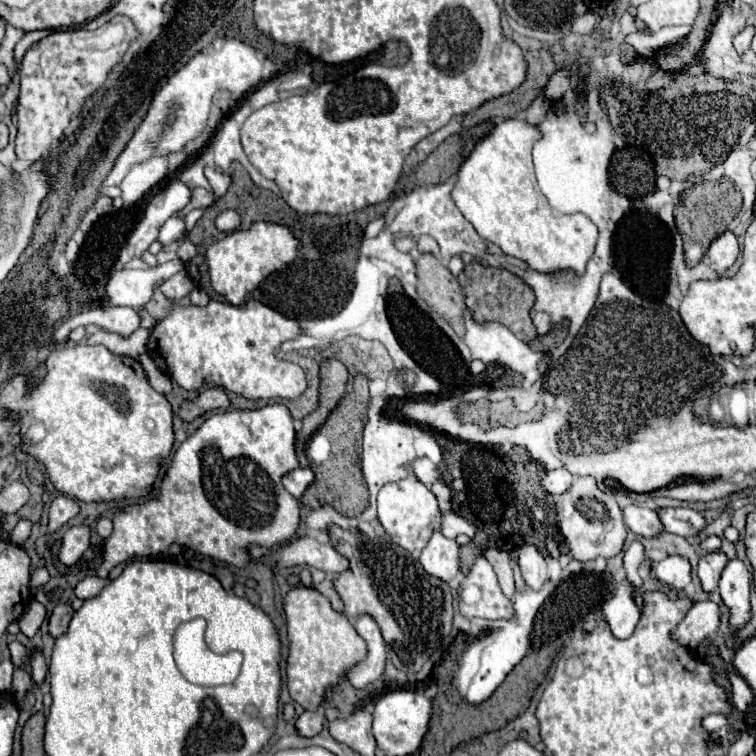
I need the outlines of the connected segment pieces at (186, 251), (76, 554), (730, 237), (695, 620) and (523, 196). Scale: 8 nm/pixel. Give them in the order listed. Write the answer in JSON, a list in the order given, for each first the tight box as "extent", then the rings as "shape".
[{"extent":[177,240,197,262],"shape":[[[185,240],[185,242],[177,248],[177,256],[179,256],[183,262],[189,262],[195,254],[197,254],[197,248],[195,248],[195,244],[193,244],[191,240]]]},{"extent":[59,524,89,566],"shape":[[[83,524],[71,526],[65,530],[61,550],[59,550],[59,560],[65,566],[73,566],[83,558],[87,548],[89,548],[89,526]]]},{"extent":[707,230,739,272],"shape":[[[731,230],[723,232],[723,236],[717,236],[707,250],[707,258],[715,272],[725,272],[737,260],[737,254],[739,254],[739,244],[737,236]]]},{"extent":[673,600,721,650],"shape":[[[711,600],[695,602],[693,608],[689,610],[689,614],[685,616],[685,620],[673,632],[673,638],[691,650],[697,650],[697,646],[705,638],[715,634],[719,626],[721,626],[719,604],[715,604]]]},{"extent":[451,120,597,276],"shape":[[[527,120],[499,122],[459,168],[451,198],[479,236],[497,244],[505,254],[521,258],[531,270],[551,276],[559,272],[583,276],[595,252],[597,226],[581,212],[563,214],[547,204],[537,186],[531,156],[539,136],[537,126],[527,124]]]}]

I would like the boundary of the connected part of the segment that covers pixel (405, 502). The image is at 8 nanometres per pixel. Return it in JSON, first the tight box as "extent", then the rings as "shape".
{"extent":[377,474,441,552],"shape":[[[411,474],[399,482],[385,484],[379,490],[377,516],[379,516],[379,522],[383,524],[385,532],[393,538],[393,542],[409,552],[423,550],[427,540],[435,532],[435,528],[439,528],[439,524],[441,524],[441,512],[439,512],[435,494],[423,482],[415,480],[415,476],[411,476]]]}

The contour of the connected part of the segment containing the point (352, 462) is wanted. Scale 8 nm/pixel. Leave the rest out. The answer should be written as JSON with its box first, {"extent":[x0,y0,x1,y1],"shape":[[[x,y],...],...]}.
{"extent":[307,376,369,516],"shape":[[[355,376],[351,392],[341,400],[339,408],[321,426],[321,434],[331,442],[331,456],[323,464],[311,464],[315,472],[315,482],[309,486],[307,498],[309,508],[313,508],[313,498],[337,498],[335,508],[347,516],[357,516],[369,506],[369,492],[361,474],[361,440],[363,426],[367,422],[367,404],[369,404],[369,380],[365,376]]]}

